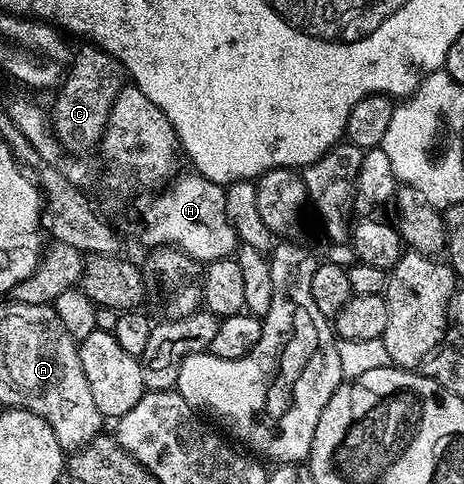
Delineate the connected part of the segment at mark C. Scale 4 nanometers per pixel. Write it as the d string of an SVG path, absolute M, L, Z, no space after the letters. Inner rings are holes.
M82 43L79 49L73 50L68 72L57 90L58 98L55 99L54 106L49 106L48 109L56 139L66 148L67 153L86 155L93 145L94 148L101 146L110 112L116 103L116 95L120 95L122 86L127 81L125 67L99 45Z

